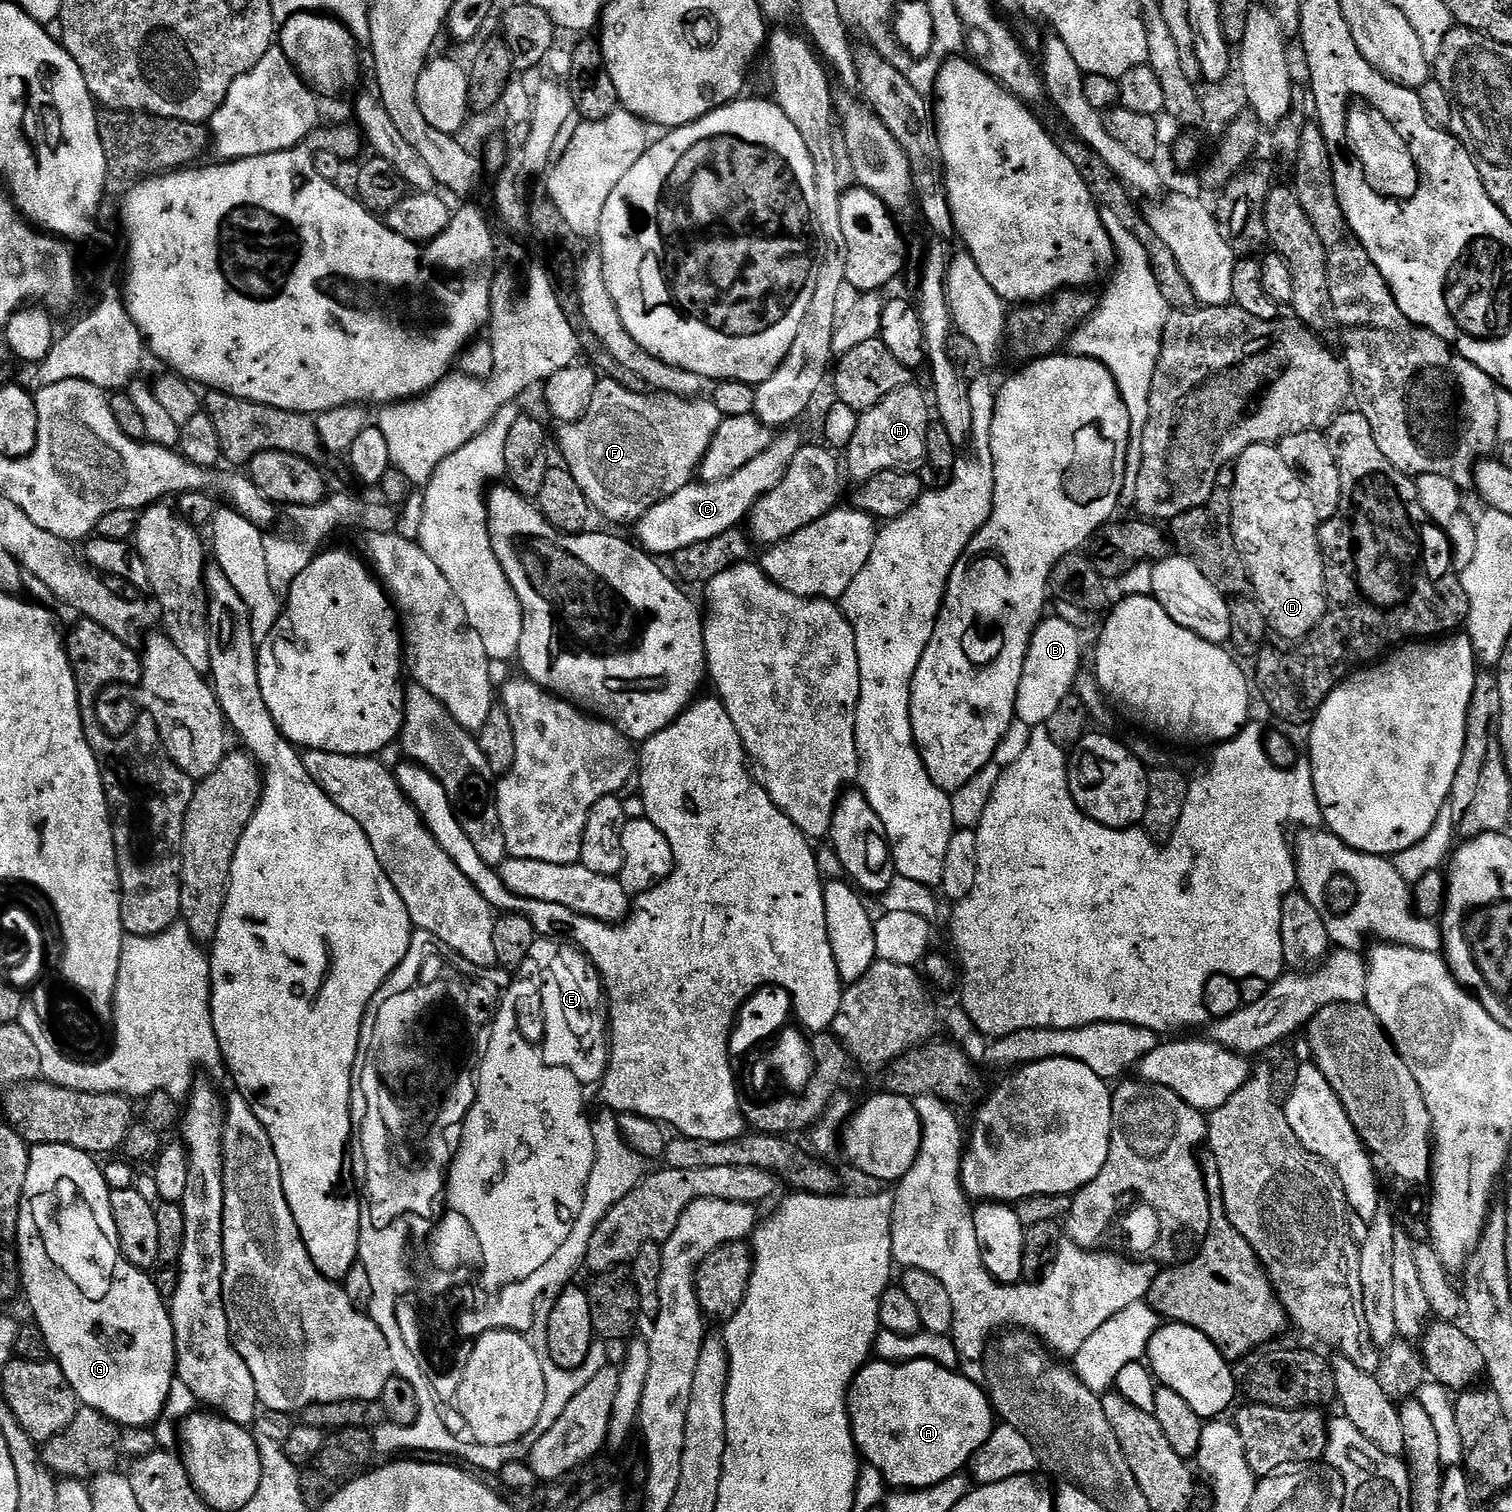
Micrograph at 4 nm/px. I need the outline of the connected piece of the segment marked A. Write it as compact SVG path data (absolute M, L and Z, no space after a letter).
M876 1358L852 1379L848 1388L848 1417L856 1450L867 1467L878 1470L885 1485L896 1490L933 1488L963 1473L972 1455L992 1437L994 1413L987 1391L971 1375L960 1374L932 1360L905 1360L895 1365Z

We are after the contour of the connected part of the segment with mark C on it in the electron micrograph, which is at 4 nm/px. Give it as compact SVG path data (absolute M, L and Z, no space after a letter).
M792 430L781 431L765 452L758 454L751 462L746 462L746 466L730 474L730 478L709 484L687 484L682 486L682 490L678 490L678 494L670 494L670 498L662 498L662 502L650 506L650 510L640 515L634 524L637 536L635 539L639 547L656 558L671 557L678 550L686 550L686 546L694 546L694 542L718 538L718 534L737 527L761 496L774 490L786 470L790 470L794 454L798 454L802 447L802 439L800 440L798 433L788 431Z

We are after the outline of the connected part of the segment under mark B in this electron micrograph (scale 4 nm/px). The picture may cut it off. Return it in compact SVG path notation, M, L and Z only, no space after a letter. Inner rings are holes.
M1059 618L1041 619L1030 638L1026 660L1022 666L1022 682L1018 682L1016 719L1033 726L1043 726L1058 706L1073 691L1080 668L1081 633Z

